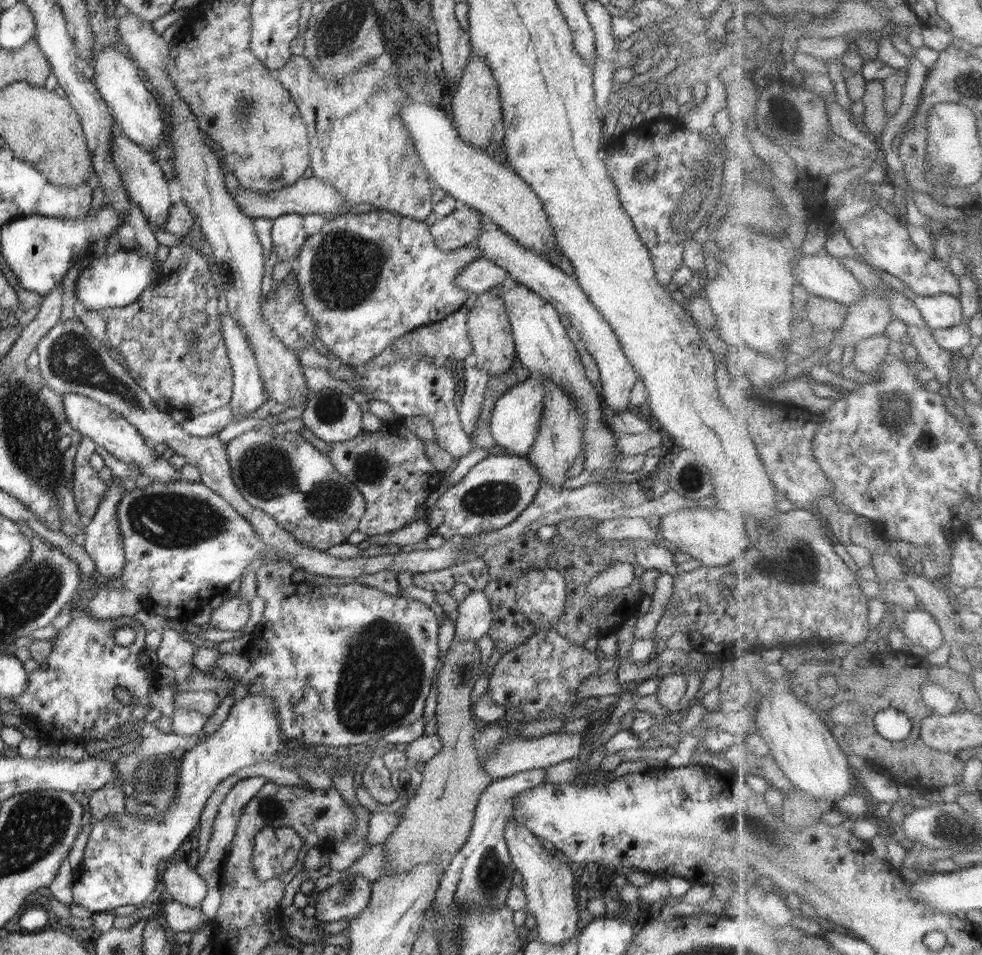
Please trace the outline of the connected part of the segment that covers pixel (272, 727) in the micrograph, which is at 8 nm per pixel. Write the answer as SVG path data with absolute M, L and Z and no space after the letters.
M248 694L246 697L241 700L237 700L233 706L230 708L230 713L228 714L228 718L226 721L218 727L218 730L214 732L210 737L206 737L202 743L192 744L191 747L188 747L186 752L183 754L183 757L179 763L179 772L177 773L177 783L176 783L176 795L174 795L174 801L172 801L171 807L162 814L164 816L164 821L162 823L158 823L157 821L138 821L136 817L132 817L132 813L122 812L120 814L116 813L111 815L110 817L106 817L100 821L94 822L92 824L91 831L89 832L87 843L85 844L85 849L83 852L83 856L81 859L77 860L77 873L76 873L76 881L73 883L72 892L73 892L73 904L76 906L82 906L86 910L89 910L92 913L99 913L102 911L112 910L118 908L118 906L126 906L126 904L135 904L138 908L144 906L144 902L148 901L150 897L154 897L159 890L159 882L158 882L158 864L162 864L164 860L171 860L178 852L178 848L182 846L182 842L190 836L190 832L196 828L196 824L199 823L199 818L201 817L201 812L203 811L203 807L206 805L208 798L212 795L212 792L223 780L226 780L229 776L236 774L239 770L250 766L251 764L256 764L257 762L268 761L270 758L273 758L277 752L284 748L284 745L287 743L281 733L280 729L280 721L278 721L278 715L276 715L276 707L271 703L271 698L263 697L260 695L250 695Z

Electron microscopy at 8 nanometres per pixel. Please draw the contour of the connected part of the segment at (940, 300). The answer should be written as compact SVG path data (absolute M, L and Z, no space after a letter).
M910 287L902 290L922 310L926 323L934 329L958 327L966 322L963 300L952 294L940 293L936 296L920 296Z

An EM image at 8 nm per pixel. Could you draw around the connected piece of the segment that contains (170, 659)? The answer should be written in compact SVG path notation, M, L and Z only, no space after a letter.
M169 625L161 633L161 644L157 648L156 658L159 665L168 666L176 671L182 666L193 663L194 651L196 651L196 646L186 640L184 632L170 629Z

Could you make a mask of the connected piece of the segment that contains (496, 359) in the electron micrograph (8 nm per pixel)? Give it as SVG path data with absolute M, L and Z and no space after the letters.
M480 293L476 304L466 315L469 340L476 356L476 367L488 371L491 378L504 374L510 368L511 362L516 359L514 337L499 293Z

